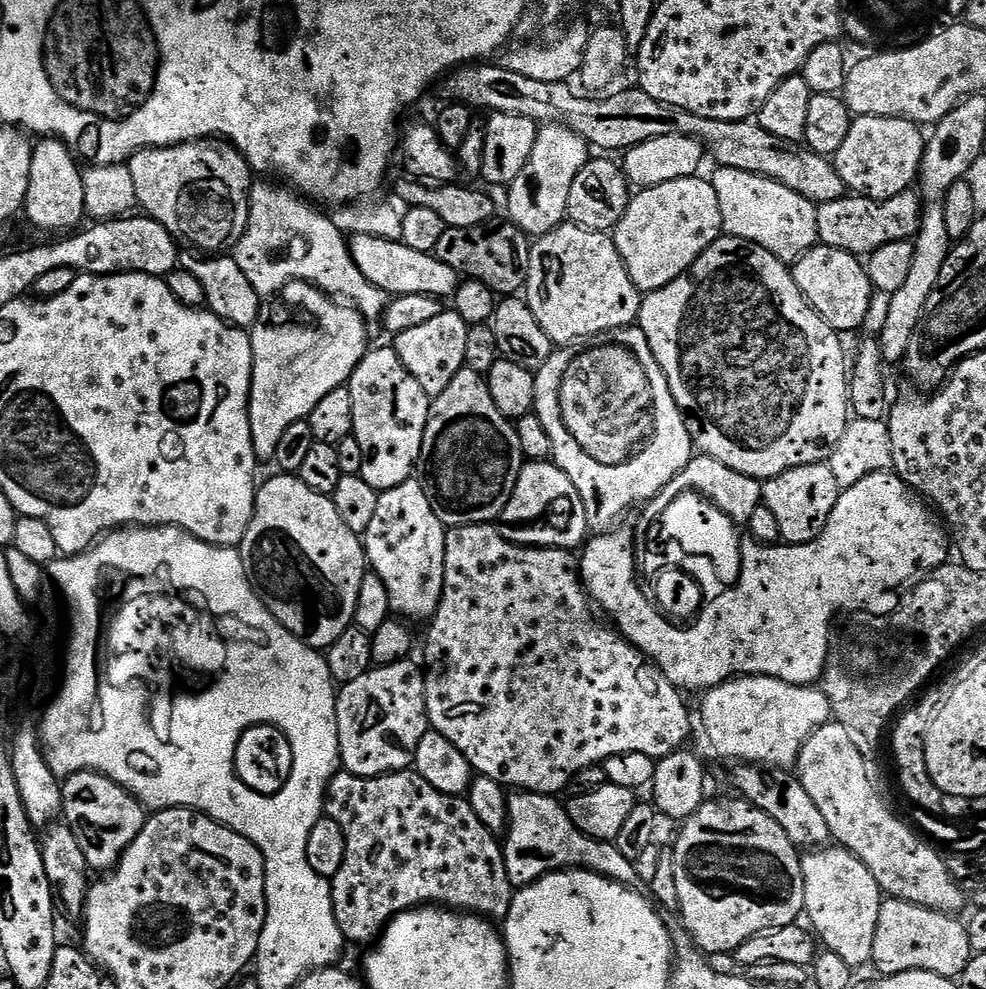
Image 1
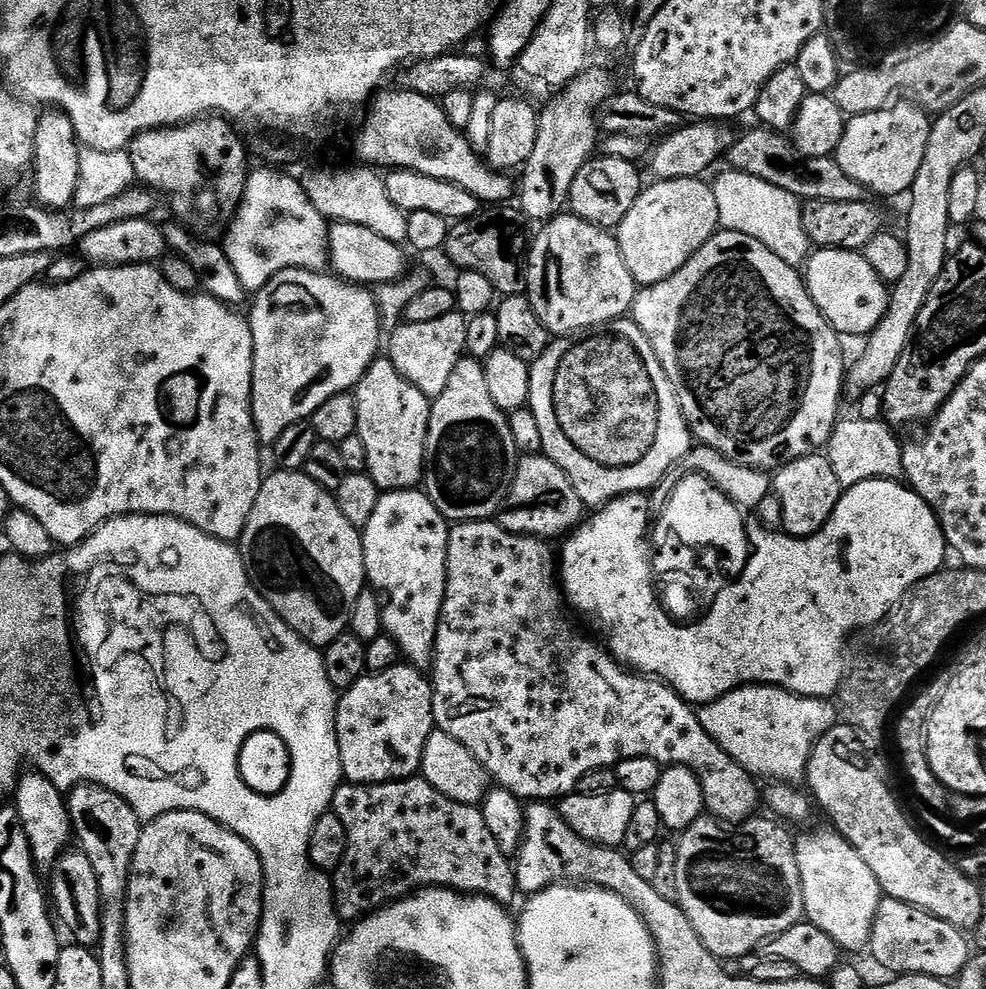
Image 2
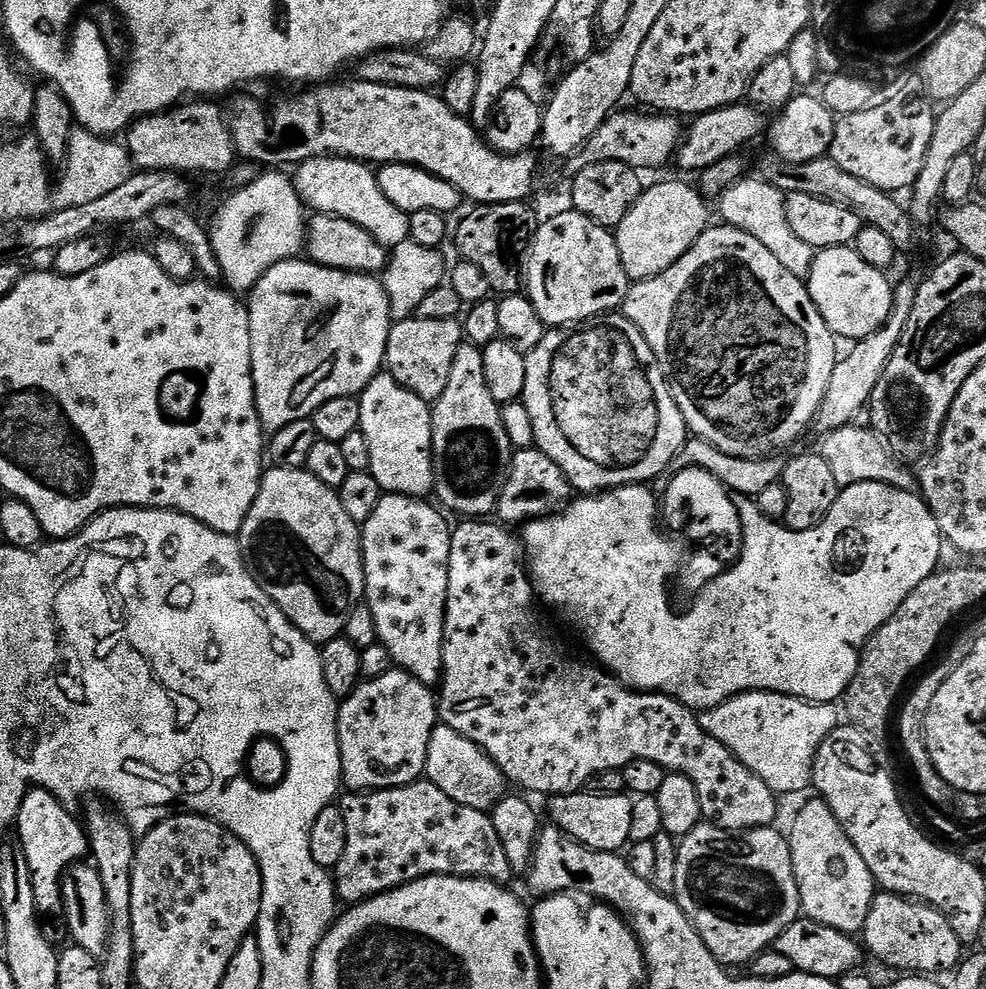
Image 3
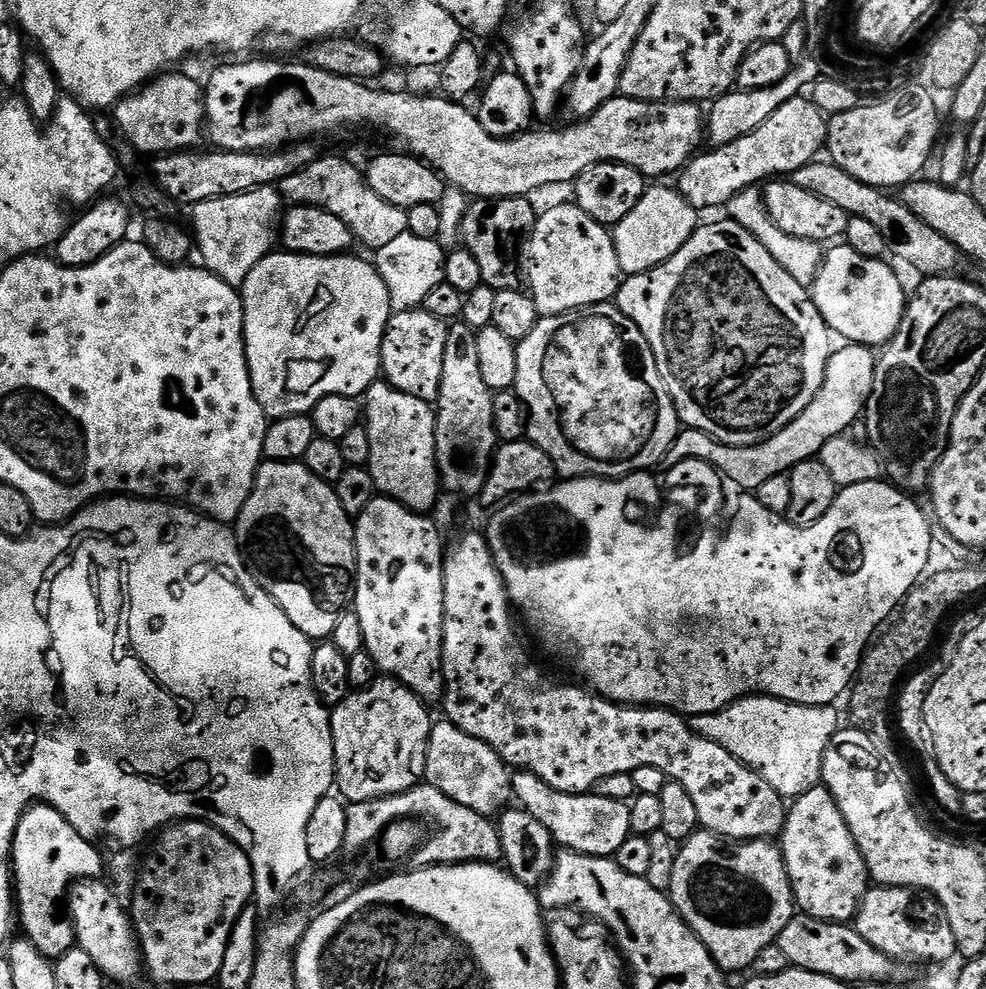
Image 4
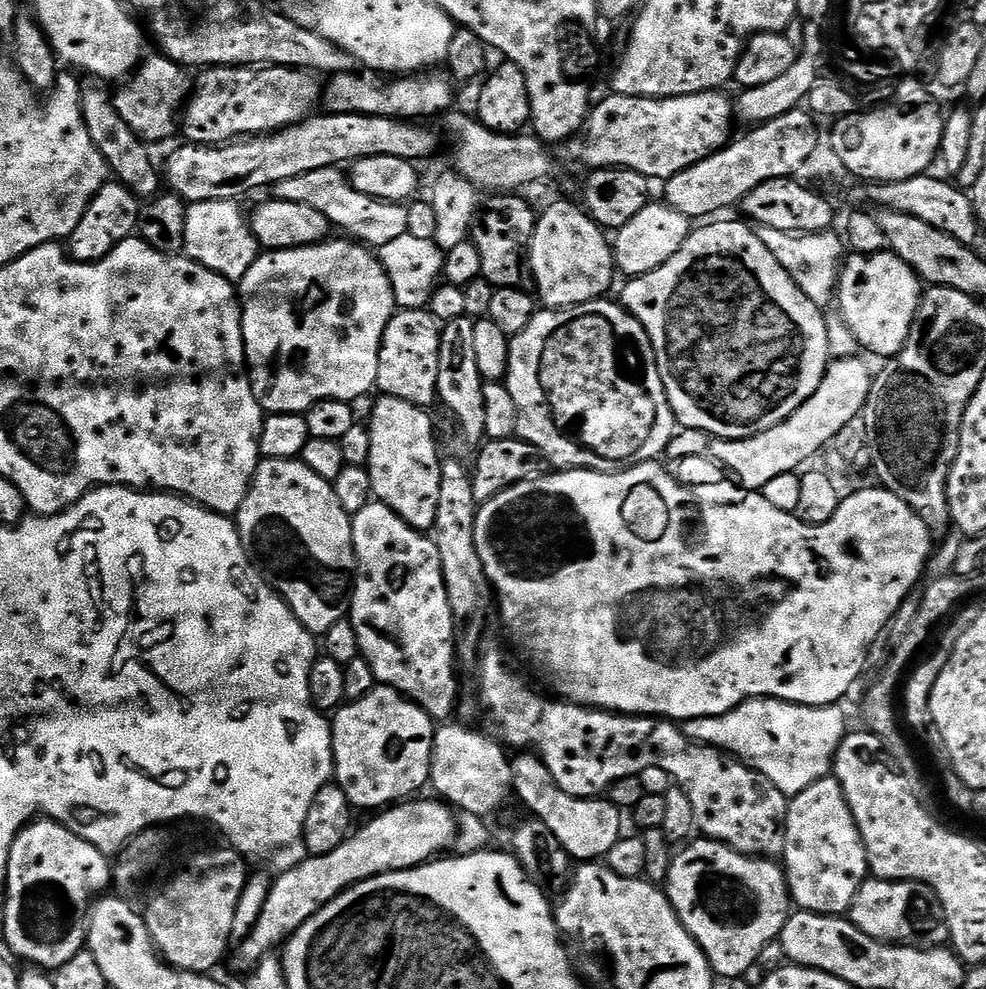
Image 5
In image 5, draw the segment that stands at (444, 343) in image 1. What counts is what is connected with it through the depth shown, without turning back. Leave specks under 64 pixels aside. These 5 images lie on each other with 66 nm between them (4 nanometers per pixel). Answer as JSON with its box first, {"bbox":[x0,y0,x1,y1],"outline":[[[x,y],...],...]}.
{"bbox":[376,308,441,410],"outline":[[[409,308],[392,317],[382,334],[382,346],[378,354],[378,378],[376,388],[383,395],[402,398],[425,410],[437,403],[438,350],[441,325],[428,310]]]}

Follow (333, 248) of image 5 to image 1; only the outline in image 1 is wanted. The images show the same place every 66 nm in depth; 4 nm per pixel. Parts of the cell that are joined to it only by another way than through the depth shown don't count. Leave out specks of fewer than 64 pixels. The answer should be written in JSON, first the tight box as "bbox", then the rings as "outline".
{"bbox":[250,280,370,462],"outline":[[[292,280],[261,307],[250,335],[250,434],[257,461],[272,462],[286,426],[307,420],[314,406],[318,406],[330,390],[347,385],[358,362],[362,362],[364,355],[370,351],[368,325],[355,307],[337,302],[321,288],[315,288],[304,280]]]}

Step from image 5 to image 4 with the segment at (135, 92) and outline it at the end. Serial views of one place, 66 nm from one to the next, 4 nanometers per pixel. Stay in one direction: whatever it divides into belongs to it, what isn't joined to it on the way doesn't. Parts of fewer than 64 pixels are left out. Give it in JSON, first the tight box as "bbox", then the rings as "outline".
{"bbox":[114,70,206,158],"outline":[[[180,70],[157,76],[135,94],[118,101],[114,109],[116,124],[120,127],[121,134],[128,139],[125,141],[137,153],[144,155],[145,152],[148,158],[195,149],[206,128],[201,81],[191,80],[176,71]]]}

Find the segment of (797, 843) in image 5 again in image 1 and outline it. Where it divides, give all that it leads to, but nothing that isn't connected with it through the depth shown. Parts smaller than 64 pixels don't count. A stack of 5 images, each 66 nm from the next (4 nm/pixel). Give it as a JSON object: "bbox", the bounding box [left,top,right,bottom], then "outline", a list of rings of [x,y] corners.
{"bbox":[800,846,882,970],"outline":[[[839,846],[828,847],[809,851],[800,861],[806,920],[808,916],[811,931],[827,951],[838,954],[846,966],[860,970],[872,958],[882,893],[878,882],[874,882],[874,874],[853,852]]]}

